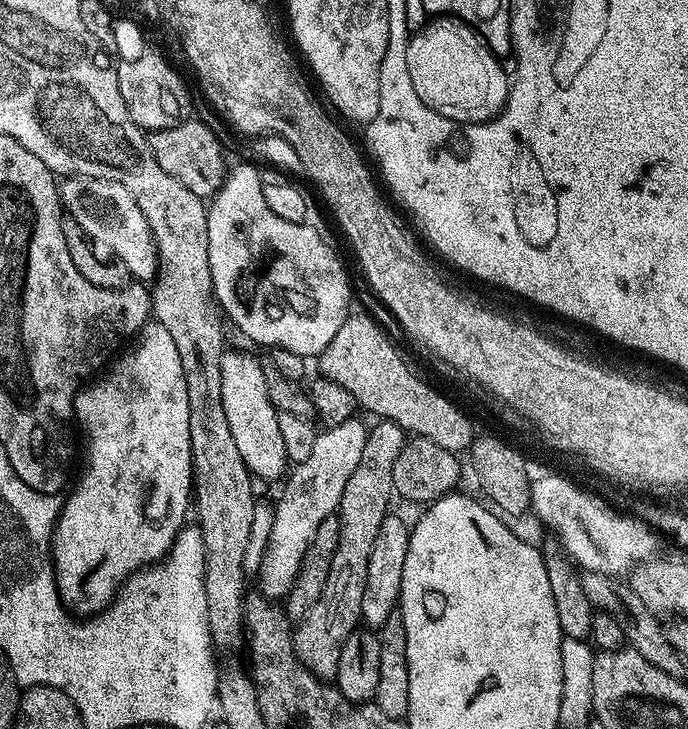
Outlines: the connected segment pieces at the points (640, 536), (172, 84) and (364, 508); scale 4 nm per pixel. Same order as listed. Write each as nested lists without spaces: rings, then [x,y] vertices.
[[[546,473],[537,475],[530,484],[530,508],[544,524],[549,524],[558,537],[559,543],[565,552],[581,569],[589,572],[602,572],[607,576],[624,578],[631,573],[637,564],[653,559],[657,555],[657,533],[647,523],[638,520],[632,514],[623,516],[615,512],[608,504],[603,504],[596,496],[591,496],[584,488],[579,488],[572,480],[567,480],[567,475],[558,473]]]
[[[147,50],[133,61],[120,60],[115,70],[118,74],[118,90],[122,90],[122,102],[126,102],[126,110],[132,121],[145,133],[166,130],[189,119],[192,100],[188,97],[188,88],[183,78],[168,65],[166,57]]]
[[[380,420],[368,428],[366,447],[362,459],[346,490],[342,490],[342,502],[338,509],[340,537],[338,550],[334,550],[334,562],[330,562],[330,578],[322,586],[322,594],[310,614],[306,614],[295,625],[292,634],[292,650],[312,673],[328,682],[338,670],[338,657],[342,655],[342,642],[350,633],[357,631],[361,623],[362,593],[366,590],[366,570],[370,566],[370,550],[374,550],[374,534],[382,526],[382,518],[389,515],[388,503],[394,500],[392,471],[394,461],[404,449],[406,433],[393,420]]]

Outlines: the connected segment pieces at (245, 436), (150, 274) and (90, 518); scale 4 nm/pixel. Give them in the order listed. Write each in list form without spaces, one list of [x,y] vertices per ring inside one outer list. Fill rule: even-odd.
[[[226,350],[222,354],[220,370],[222,410],[226,410],[226,423],[229,424],[230,435],[238,446],[238,454],[242,454],[242,462],[259,479],[261,476],[264,480],[279,481],[285,475],[290,461],[286,454],[286,445],[282,443],[282,434],[278,431],[280,413],[270,402],[270,394],[266,394],[266,374],[262,360],[248,352]]]
[[[70,176],[59,185],[60,202],[67,215],[90,238],[94,238],[102,246],[110,246],[122,262],[126,262],[129,277],[140,282],[155,281],[158,271],[156,243],[152,237],[152,227],[146,222],[142,210],[138,210],[138,202],[134,202],[134,194],[122,186],[122,182],[114,182],[106,178],[90,178],[89,176]]]
[[[149,322],[136,333],[131,341],[132,349],[125,356],[117,355],[111,365],[112,373],[109,376],[101,375],[101,380],[93,379],[85,383],[76,394],[76,401],[72,407],[75,423],[84,431],[84,473],[76,484],[76,489],[63,501],[60,515],[56,517],[56,526],[52,530],[52,543],[50,555],[52,557],[52,571],[56,574],[56,590],[64,607],[71,610],[77,617],[87,618],[104,611],[120,591],[120,585],[142,568],[157,560],[164,559],[176,541],[176,535],[185,527],[184,515],[189,515],[190,501],[194,496],[192,487],[192,451],[190,450],[190,398],[186,398],[186,374],[182,370],[182,362],[178,359],[178,350],[174,346],[174,338],[170,338],[170,330],[166,326]]]

